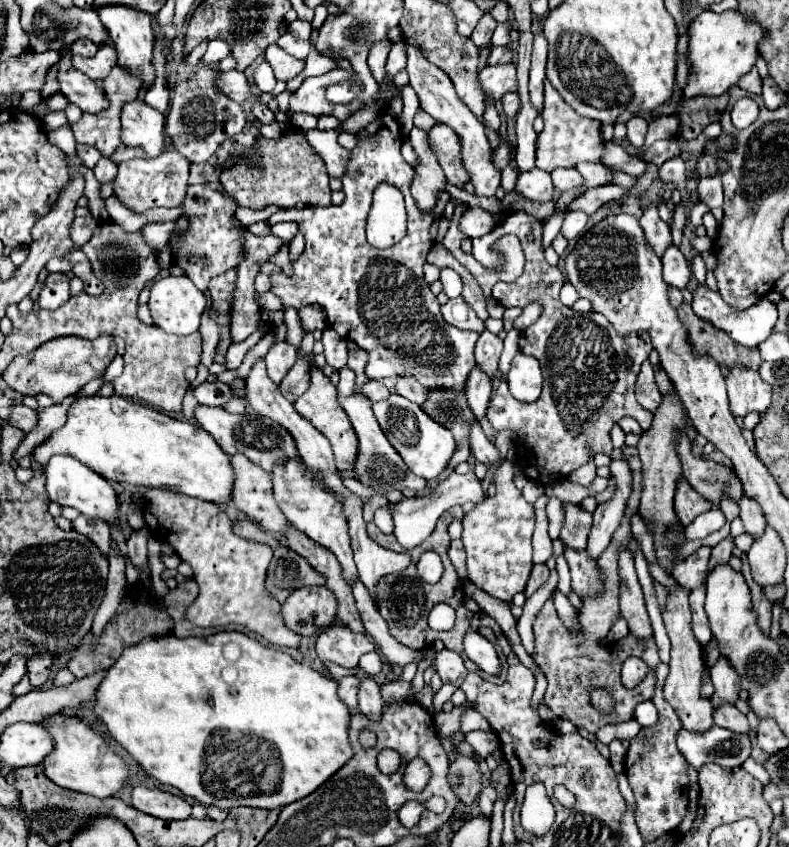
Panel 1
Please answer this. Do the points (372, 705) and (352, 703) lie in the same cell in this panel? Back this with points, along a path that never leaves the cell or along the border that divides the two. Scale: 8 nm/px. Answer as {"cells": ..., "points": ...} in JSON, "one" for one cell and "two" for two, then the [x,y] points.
{"cells":"two","points":[[345,677],[355,676],[359,680],[359,688],[357,693],[357,711]]}

